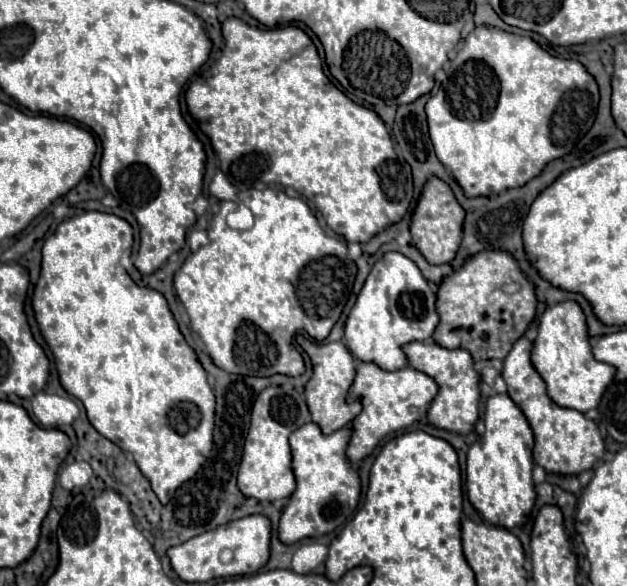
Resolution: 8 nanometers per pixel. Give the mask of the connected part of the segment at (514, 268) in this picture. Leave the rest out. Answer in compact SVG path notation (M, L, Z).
M486 250L478 252L476 256L468 258L462 268L458 268L452 276L444 278L438 290L438 314L440 324L434 332L434 340L442 344L444 348L466 348L474 360L494 360L504 358L512 344L526 332L528 324L532 322L536 314L536 292L534 284L526 278L526 274L520 270L516 258L506 250Z

